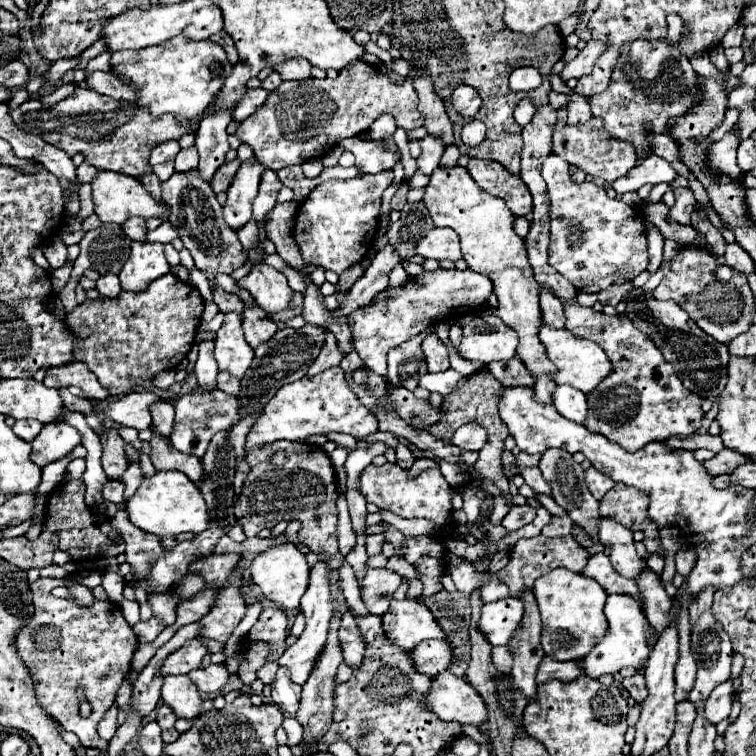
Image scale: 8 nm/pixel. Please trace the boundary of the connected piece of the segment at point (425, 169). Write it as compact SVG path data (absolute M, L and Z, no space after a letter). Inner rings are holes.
M427 134L425 138L421 138L419 144L421 144L421 156L417 158L417 164L419 164L419 170L429 176L439 166L445 144L441 142L441 138L437 138L433 134Z

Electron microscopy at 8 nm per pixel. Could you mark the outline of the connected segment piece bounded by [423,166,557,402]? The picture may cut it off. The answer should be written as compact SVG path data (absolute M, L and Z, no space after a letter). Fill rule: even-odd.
M453 166L453 168L437 168L431 174L431 182L427 186L423 198L433 224L453 228L461 238L461 252L467 266L475 272L481 272L491 278L493 292L499 298L497 316L519 334L517 356L523 364L535 374L535 398L539 402L551 402L551 390L557 386L551 378L555 366L551 366L545 346L539 342L539 326L543 326L539 314L539 284L531 274L531 266L527 260L525 242L515 234L513 212L505 206L501 198L491 198L485 190L475 186L467 168Z

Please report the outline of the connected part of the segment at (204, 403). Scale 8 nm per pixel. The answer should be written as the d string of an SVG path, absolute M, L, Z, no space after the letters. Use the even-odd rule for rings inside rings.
M195 388L193 392L185 394L183 398L177 400L175 404L175 428L171 432L171 444L185 454L193 456L203 456L207 450L207 444L211 436L219 430L229 428L237 418L239 418L239 402L235 396L225 394L221 390L199 390ZM175 436L175 438L173 438Z

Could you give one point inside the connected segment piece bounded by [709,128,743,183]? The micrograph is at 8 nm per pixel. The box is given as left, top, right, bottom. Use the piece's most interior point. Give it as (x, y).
(722, 155)

